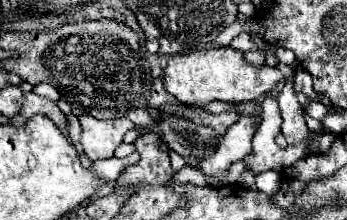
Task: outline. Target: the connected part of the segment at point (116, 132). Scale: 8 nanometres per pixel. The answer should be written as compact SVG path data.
M83 114L83 116L79 116L79 122L83 126L81 146L85 148L85 154L91 160L111 158L115 148L121 144L123 134L129 130L137 130L139 134L145 134L145 130L137 128L129 118L97 120L89 114Z

